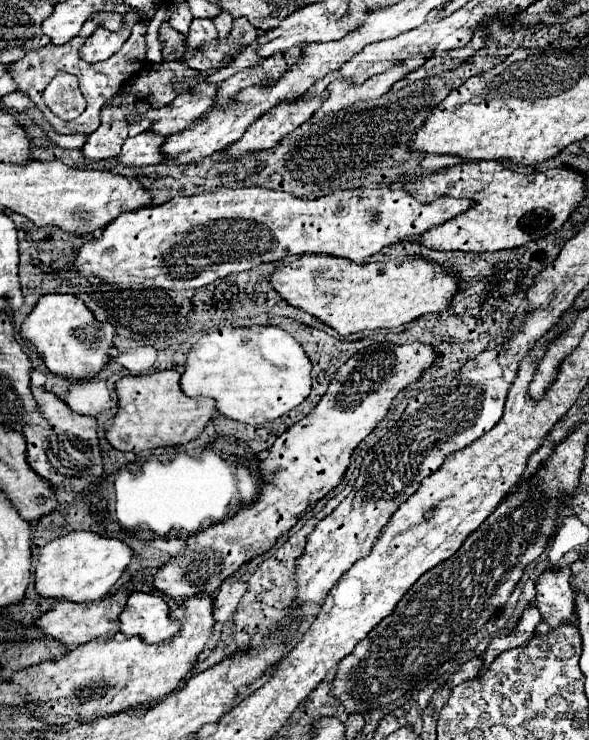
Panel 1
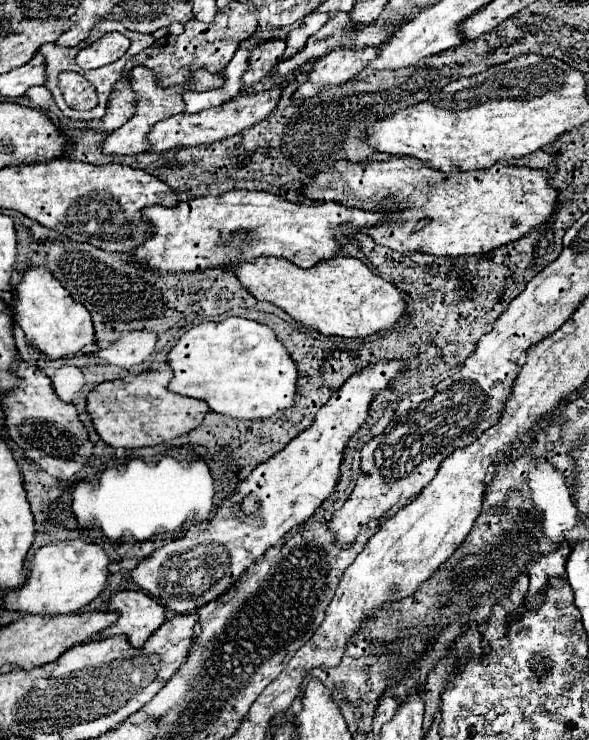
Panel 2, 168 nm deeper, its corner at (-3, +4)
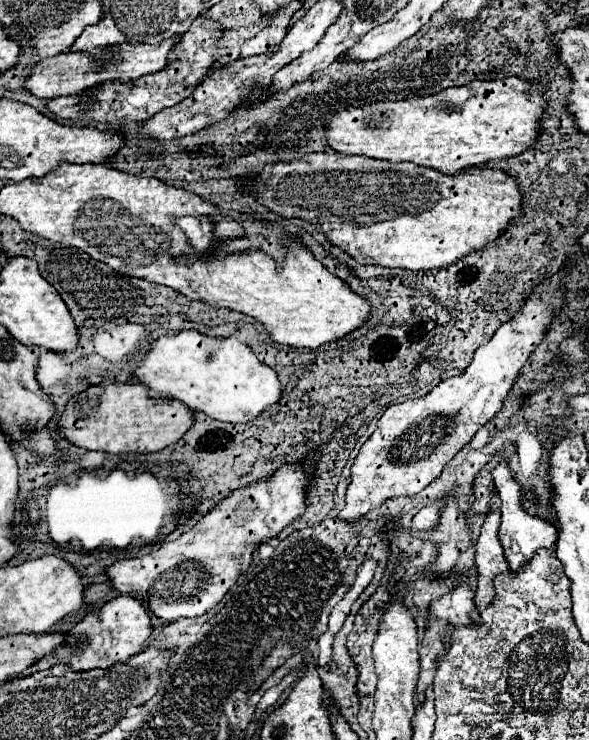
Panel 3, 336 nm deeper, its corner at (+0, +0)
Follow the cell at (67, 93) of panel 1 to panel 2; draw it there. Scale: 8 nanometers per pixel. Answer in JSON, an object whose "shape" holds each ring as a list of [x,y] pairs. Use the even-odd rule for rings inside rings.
{"shape":[[[60,72],[58,76],[58,88],[62,90],[62,96],[66,100],[66,104],[74,110],[90,110],[98,104],[98,96],[94,86],[90,86],[86,82],[84,76],[80,76],[78,72]]]}

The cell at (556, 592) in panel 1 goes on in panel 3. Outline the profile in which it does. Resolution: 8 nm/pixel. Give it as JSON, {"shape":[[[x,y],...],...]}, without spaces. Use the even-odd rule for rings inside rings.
{"shape":[[[501,460],[495,470],[491,472],[493,474],[493,482],[497,486],[497,492],[499,492],[499,498],[501,498],[501,524],[499,524],[499,540],[505,548],[505,558],[507,558],[507,564],[511,570],[519,570],[521,566],[525,566],[529,562],[529,558],[533,558],[533,554],[539,550],[539,548],[549,548],[553,550],[555,548],[555,540],[557,540],[557,528],[543,520],[541,516],[533,516],[525,510],[525,502],[531,500],[533,504],[537,504],[537,496],[531,492],[531,490],[525,490],[519,482],[515,482],[513,478],[513,472],[507,464],[507,460]]]}

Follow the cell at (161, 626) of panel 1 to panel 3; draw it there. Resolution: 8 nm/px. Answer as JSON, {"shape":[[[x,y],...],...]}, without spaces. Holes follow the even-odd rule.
{"shape":[[[117,596],[99,610],[89,612],[67,632],[67,640],[55,652],[51,652],[51,656],[43,656],[17,678],[31,676],[37,670],[49,670],[55,664],[71,664],[73,672],[87,672],[91,668],[111,668],[117,662],[127,662],[131,656],[139,654],[145,648],[145,642],[149,642],[151,630],[151,618],[141,606],[141,602],[133,596]]]}

